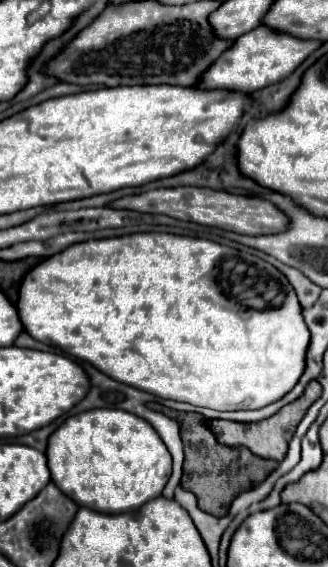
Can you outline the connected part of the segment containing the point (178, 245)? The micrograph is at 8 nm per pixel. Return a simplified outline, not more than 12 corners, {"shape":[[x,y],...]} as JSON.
{"shape":[[158,232],[22,278],[24,332],[166,400],[254,410],[310,332],[272,264]]}

